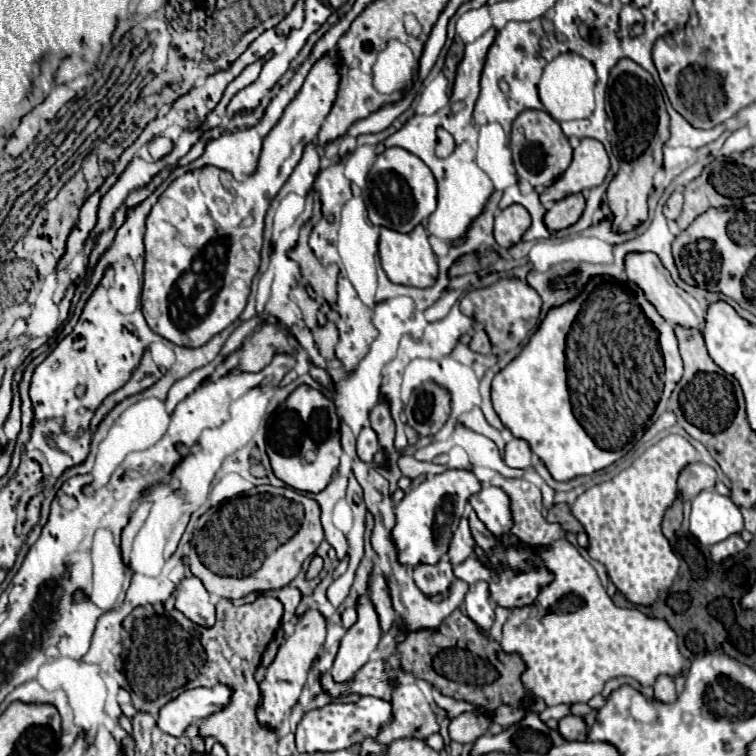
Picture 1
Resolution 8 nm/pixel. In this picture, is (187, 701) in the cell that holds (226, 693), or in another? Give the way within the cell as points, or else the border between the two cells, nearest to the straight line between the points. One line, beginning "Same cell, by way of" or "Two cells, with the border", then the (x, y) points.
Same cell, by way of (201, 703)

